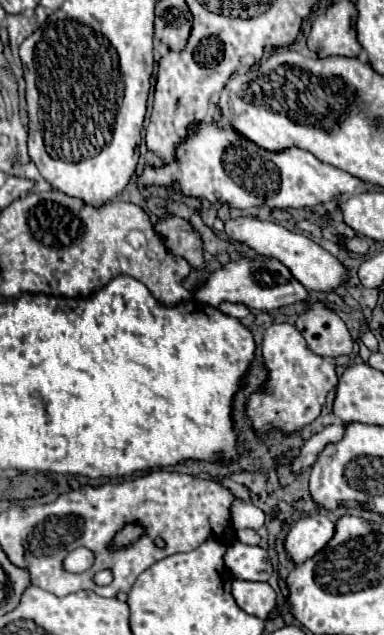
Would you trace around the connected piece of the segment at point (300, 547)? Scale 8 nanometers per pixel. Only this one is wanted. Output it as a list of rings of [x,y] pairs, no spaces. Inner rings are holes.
[[[314,513],[296,521],[286,537],[286,551],[290,559],[300,565],[314,557],[334,537],[334,521],[326,515]]]

